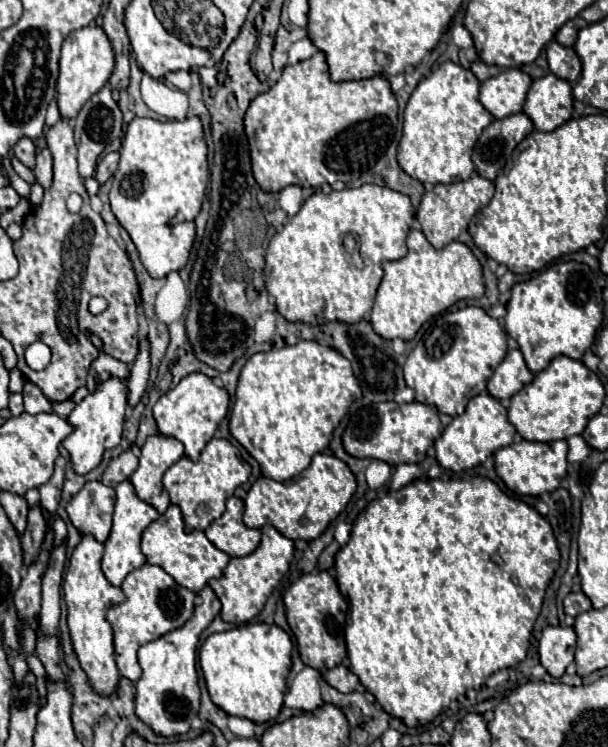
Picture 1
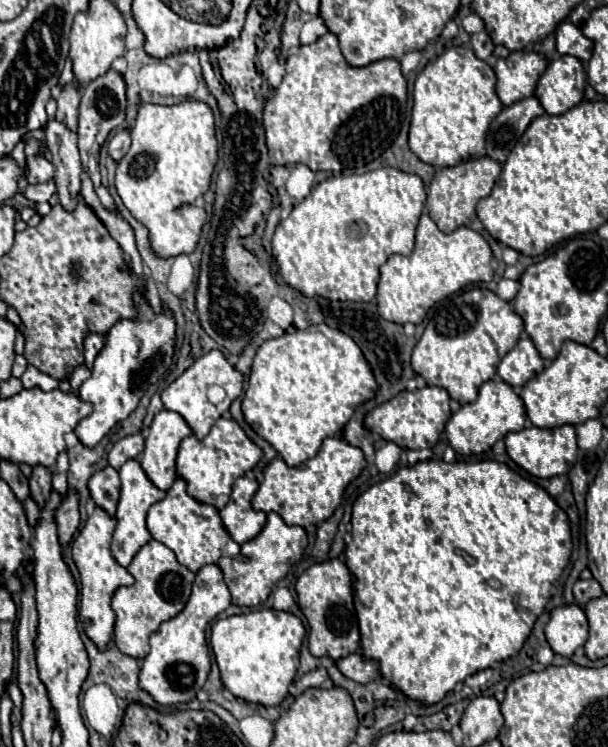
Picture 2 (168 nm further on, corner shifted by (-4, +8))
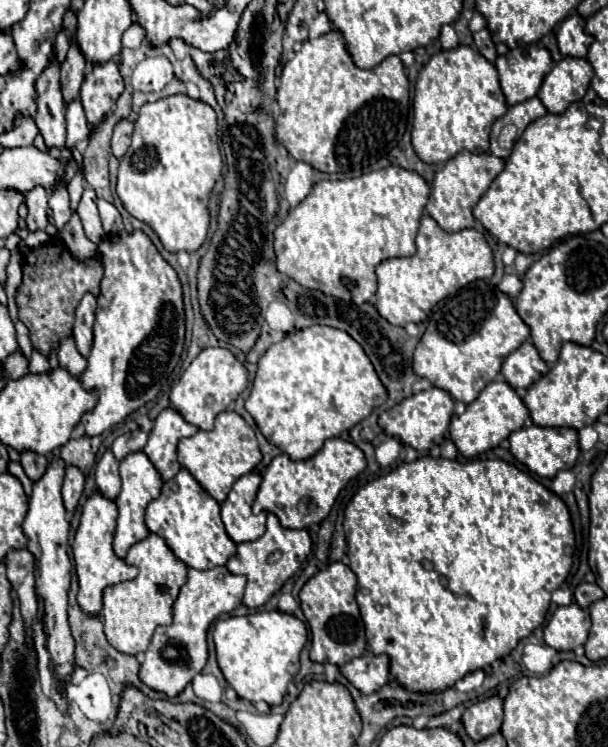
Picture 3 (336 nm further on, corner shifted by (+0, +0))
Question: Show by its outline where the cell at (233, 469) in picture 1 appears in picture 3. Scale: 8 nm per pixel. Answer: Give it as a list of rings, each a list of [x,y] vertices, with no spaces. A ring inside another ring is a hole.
[[[220,412],[212,430],[198,430],[194,436],[180,440],[178,460],[180,466],[190,470],[202,488],[216,498],[216,502],[224,502],[236,478],[252,472],[262,460],[262,454],[254,430],[244,422],[242,416],[236,412]]]

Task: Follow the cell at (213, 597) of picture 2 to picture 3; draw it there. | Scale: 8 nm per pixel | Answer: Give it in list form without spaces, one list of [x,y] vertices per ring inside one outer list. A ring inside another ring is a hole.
[[[218,566],[212,570],[194,570],[188,568],[188,580],[180,588],[178,598],[172,604],[172,624],[158,626],[154,638],[146,650],[146,658],[140,668],[140,678],[152,690],[164,692],[166,696],[178,696],[186,684],[192,682],[196,674],[204,668],[208,660],[208,644],[206,634],[214,618],[222,612],[232,612],[242,604],[246,586],[246,576],[228,572],[226,566]]]

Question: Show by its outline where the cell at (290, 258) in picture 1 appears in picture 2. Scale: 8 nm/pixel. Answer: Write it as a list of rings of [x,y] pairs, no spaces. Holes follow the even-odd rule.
[[[378,168],[378,170],[372,170],[372,172],[366,172],[366,174],[352,174],[352,176],[338,176],[338,178],[328,178],[320,184],[316,184],[312,188],[312,192],[294,206],[294,210],[290,212],[290,216],[286,220],[282,220],[276,228],[276,232],[272,237],[272,268],[273,275],[280,284],[288,284],[290,288],[294,288],[296,292],[308,296],[308,298],[328,298],[328,300],[350,300],[350,302],[372,302],[374,296],[376,296],[376,286],[378,286],[378,280],[380,280],[380,266],[388,260],[388,256],[392,254],[410,254],[414,250],[414,230],[416,230],[416,224],[418,224],[418,218],[424,210],[424,202],[426,202],[426,192],[424,192],[424,184],[422,180],[416,176],[416,174],[406,174],[406,172],[400,172],[396,168]],[[358,224],[362,230],[360,230],[360,236],[356,238],[356,234],[352,234],[352,226]]]

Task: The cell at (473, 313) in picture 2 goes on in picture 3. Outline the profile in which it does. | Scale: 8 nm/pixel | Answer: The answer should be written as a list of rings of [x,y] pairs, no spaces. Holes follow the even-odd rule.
[[[476,280],[466,288],[462,288],[456,296],[432,308],[426,332],[414,350],[414,370],[418,376],[428,378],[432,386],[450,392],[454,400],[470,404],[488,382],[498,378],[504,358],[512,354],[512,350],[516,350],[528,338],[530,338],[530,328],[518,316],[512,298],[500,292],[496,286],[490,286],[484,280]]]

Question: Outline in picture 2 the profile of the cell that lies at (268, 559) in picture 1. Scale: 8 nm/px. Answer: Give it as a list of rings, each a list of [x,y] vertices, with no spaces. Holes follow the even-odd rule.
[[[270,512],[264,530],[254,540],[244,542],[240,546],[240,554],[246,560],[236,560],[236,558],[218,560],[218,566],[224,574],[224,582],[232,594],[232,604],[248,606],[248,608],[262,604],[268,598],[268,594],[272,592],[274,584],[288,574],[288,570],[294,562],[300,560],[306,544],[308,544],[308,540],[306,540],[304,528],[288,526],[288,524],[284,524],[284,520],[278,514]]]

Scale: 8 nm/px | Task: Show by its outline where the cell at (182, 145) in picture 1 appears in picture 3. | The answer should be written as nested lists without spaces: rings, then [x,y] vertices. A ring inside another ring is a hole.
[[[186,94],[144,104],[134,122],[132,144],[120,162],[116,190],[126,210],[150,224],[168,252],[196,252],[206,240],[210,212],[204,198],[210,196],[222,174],[216,132],[214,108]]]

